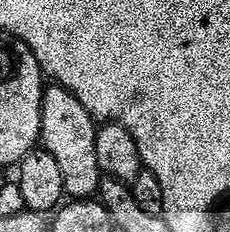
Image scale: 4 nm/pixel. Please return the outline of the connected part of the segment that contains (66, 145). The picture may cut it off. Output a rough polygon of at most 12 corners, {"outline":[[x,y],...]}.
{"outline":[[61,85],[45,88],[42,147],[65,194],[99,194],[98,122]]}

